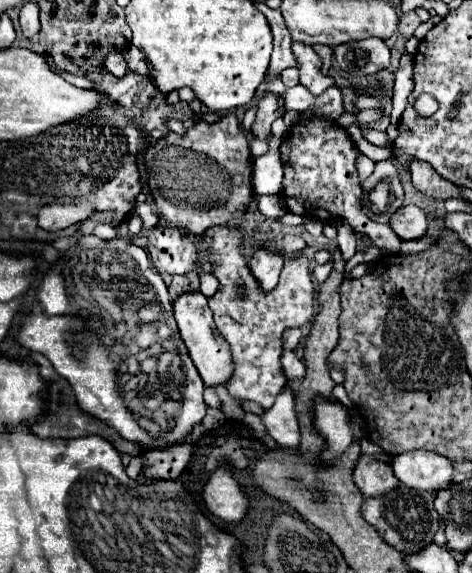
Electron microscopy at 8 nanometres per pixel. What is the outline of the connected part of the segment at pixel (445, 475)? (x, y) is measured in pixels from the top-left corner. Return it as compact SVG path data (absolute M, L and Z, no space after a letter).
M410 450L394 458L394 476L416 490L436 492L446 488L454 476L454 464L446 456L430 450Z

